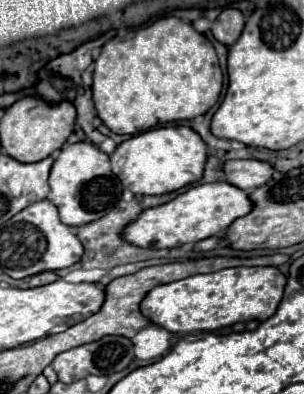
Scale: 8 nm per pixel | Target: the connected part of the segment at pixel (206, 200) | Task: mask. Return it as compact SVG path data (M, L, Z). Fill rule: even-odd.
M229 182L197 184L171 202L141 212L139 218L125 228L123 238L141 248L177 248L225 232L233 220L247 216L251 210L253 200L249 200L249 194L241 192L241 188L233 188Z

